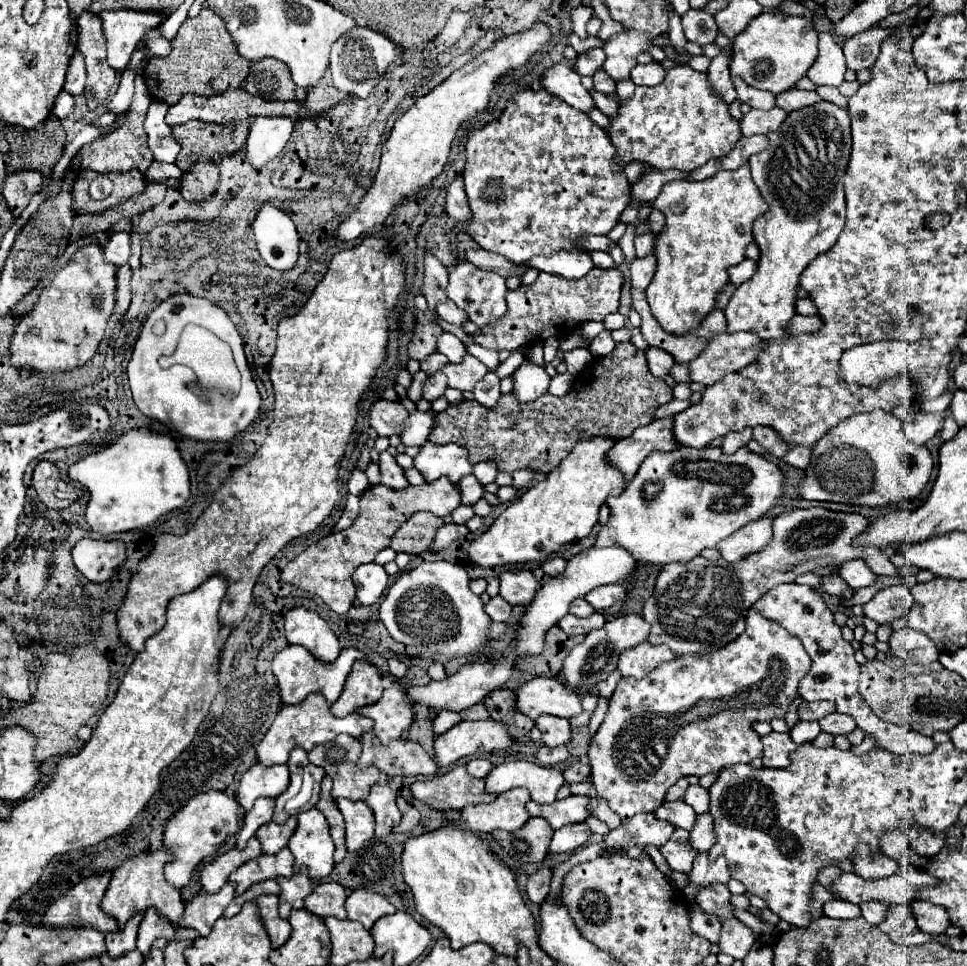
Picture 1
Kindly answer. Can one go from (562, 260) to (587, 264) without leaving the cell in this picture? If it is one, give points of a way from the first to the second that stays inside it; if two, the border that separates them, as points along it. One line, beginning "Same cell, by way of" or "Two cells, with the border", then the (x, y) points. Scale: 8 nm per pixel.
Same cell, by way of (586, 264)

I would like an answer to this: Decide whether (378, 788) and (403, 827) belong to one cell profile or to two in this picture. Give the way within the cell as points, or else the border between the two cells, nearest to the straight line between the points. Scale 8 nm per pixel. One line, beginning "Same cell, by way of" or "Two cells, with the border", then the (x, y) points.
Two cells, with the border (393, 833), (393, 829), (402, 821), (401, 810), (396, 804), (396, 798), (399, 795)

